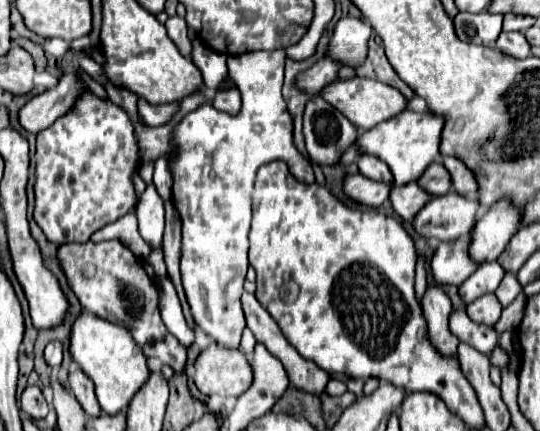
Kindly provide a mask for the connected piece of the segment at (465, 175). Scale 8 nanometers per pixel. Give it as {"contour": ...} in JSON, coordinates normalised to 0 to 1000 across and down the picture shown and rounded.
{"contour":[[[817,362],[817,381],[824,381],[824,390],[835,404],[839,418],[839,441],[854,455],[883,455],[883,422],[880,408],[869,390],[861,390],[861,381],[839,362]]]}

